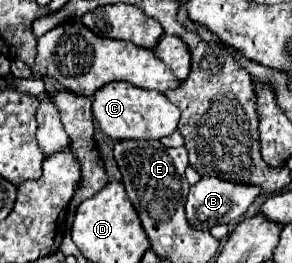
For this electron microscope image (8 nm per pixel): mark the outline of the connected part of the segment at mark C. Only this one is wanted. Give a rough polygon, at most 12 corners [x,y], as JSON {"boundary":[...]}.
{"boundary":[[128,82],[94,94],[92,114],[114,140],[164,138],[180,110]]}

